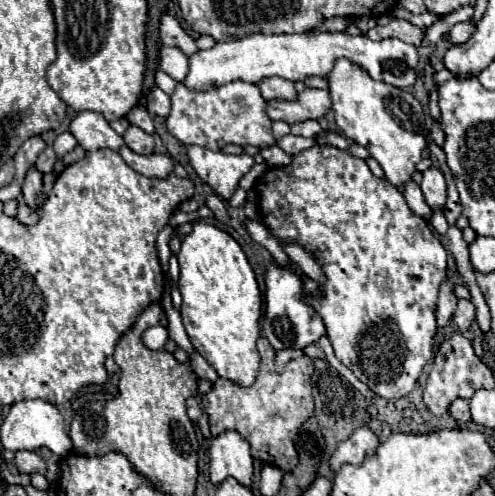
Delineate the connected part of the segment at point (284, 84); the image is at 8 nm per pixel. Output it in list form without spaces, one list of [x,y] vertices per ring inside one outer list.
[[[270,77],[268,81],[260,81],[260,91],[266,101],[274,99],[284,99],[284,101],[294,101],[298,99],[298,91],[292,81],[284,81],[280,77]]]

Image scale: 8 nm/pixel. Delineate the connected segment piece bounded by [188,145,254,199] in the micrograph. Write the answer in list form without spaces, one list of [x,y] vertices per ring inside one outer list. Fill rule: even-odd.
[[[190,145],[188,157],[198,177],[206,185],[210,185],[214,193],[220,195],[222,199],[232,197],[242,175],[246,175],[254,165],[254,157],[246,153],[244,155],[228,155],[222,151],[214,153],[200,145]]]

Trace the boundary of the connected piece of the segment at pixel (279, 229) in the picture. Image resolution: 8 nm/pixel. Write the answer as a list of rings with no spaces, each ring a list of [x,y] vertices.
[[[310,147],[306,151],[302,151],[300,155],[294,157],[292,165],[288,167],[272,167],[268,169],[256,183],[254,187],[256,195],[258,195],[258,209],[260,209],[260,217],[262,221],[266,223],[266,227],[272,231],[272,235],[278,239],[278,241],[296,241],[300,243],[302,247],[306,247],[314,259],[320,263],[320,267],[324,269],[326,273],[326,283],[322,287],[324,295],[322,297],[312,297],[308,295],[306,299],[310,301],[310,305],[320,313],[322,321],[324,321],[324,327],[328,331],[328,339],[334,347],[334,353],[336,357],[362,381],[366,383],[376,395],[384,397],[384,399],[400,399],[404,395],[408,395],[424,365],[428,363],[428,359],[432,357],[432,347],[434,347],[434,335],[436,335],[436,319],[434,319],[434,309],[436,309],[436,299],[438,299],[438,287],[440,283],[444,281],[446,277],[446,249],[442,247],[440,239],[432,233],[432,229],[428,227],[428,223],[420,217],[416,217],[408,205],[406,205],[406,199],[404,195],[394,187],[390,185],[388,179],[378,179],[372,175],[372,171],[368,169],[368,165],[362,161],[362,159],[356,159],[352,157],[348,151],[340,151],[336,147]]]

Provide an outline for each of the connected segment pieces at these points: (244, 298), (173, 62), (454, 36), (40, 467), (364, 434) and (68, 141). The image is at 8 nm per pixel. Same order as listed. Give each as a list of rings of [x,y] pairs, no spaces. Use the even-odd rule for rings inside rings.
[[[198,223],[194,225],[192,233],[182,239],[182,247],[178,253],[180,263],[180,279],[178,287],[182,293],[182,323],[184,329],[192,341],[192,347],[210,363],[210,367],[222,377],[232,381],[238,387],[248,387],[254,383],[260,355],[256,349],[256,341],[260,337],[260,309],[262,309],[262,297],[260,289],[254,277],[254,271],[242,251],[242,247],[224,231],[220,231],[214,225]]]
[[[164,47],[160,49],[160,69],[168,73],[174,81],[182,83],[188,77],[188,57],[176,49],[176,47]]]
[[[468,19],[468,21],[464,21],[464,23],[454,25],[454,27],[450,29],[448,37],[450,37],[450,41],[452,41],[452,43],[456,43],[456,45],[466,43],[466,41],[470,39],[470,35],[476,31],[476,27],[478,27],[478,23],[476,23],[476,21],[472,21],[472,19]]]
[[[16,451],[14,463],[16,463],[16,469],[20,473],[26,473],[26,475],[46,473],[46,463],[34,451]]]
[[[368,427],[356,429],[346,441],[342,441],[338,445],[336,453],[332,455],[332,459],[330,459],[332,471],[338,471],[344,463],[362,465],[364,457],[372,457],[376,453],[378,445],[380,445],[378,437]]]
[[[60,133],[58,137],[56,137],[56,141],[54,141],[54,151],[56,151],[56,155],[58,155],[58,159],[62,161],[62,157],[72,149],[76,145],[76,139],[72,137],[72,133]]]

